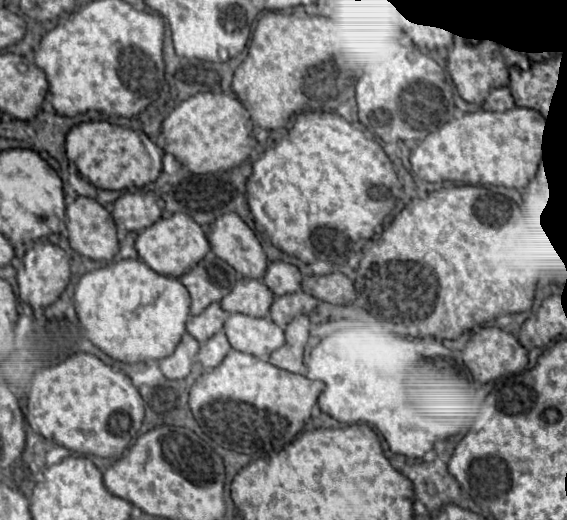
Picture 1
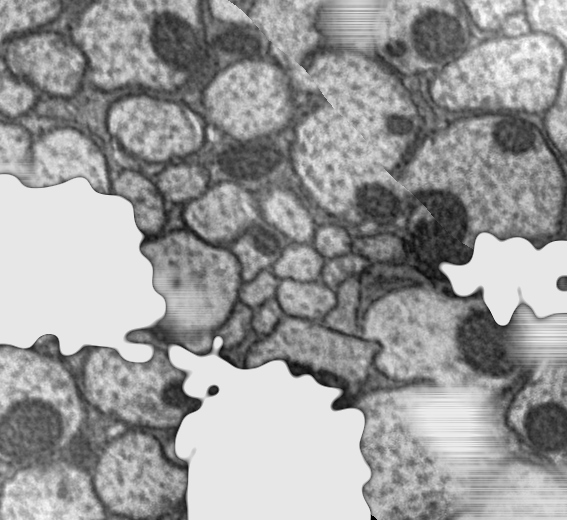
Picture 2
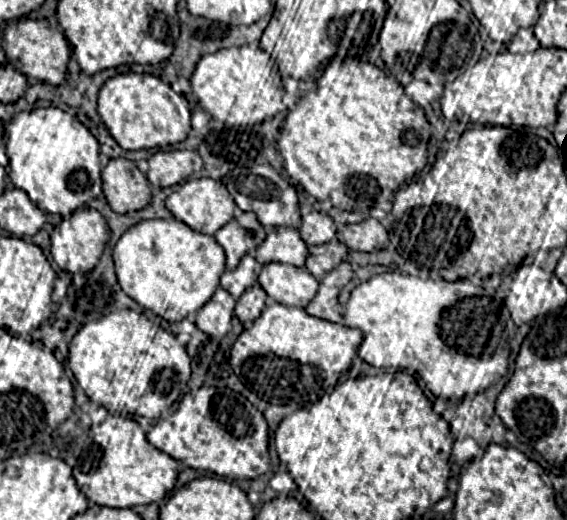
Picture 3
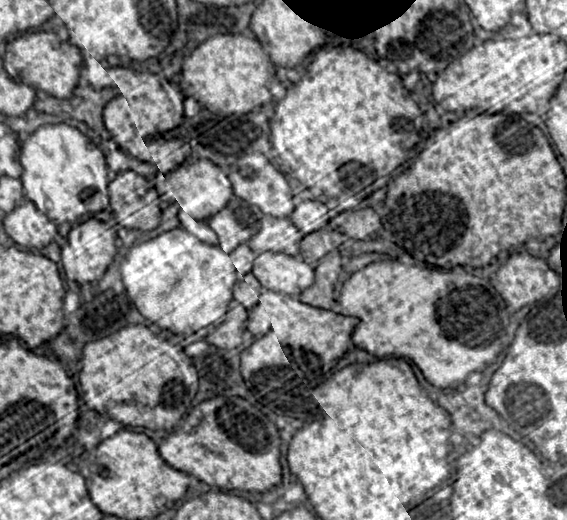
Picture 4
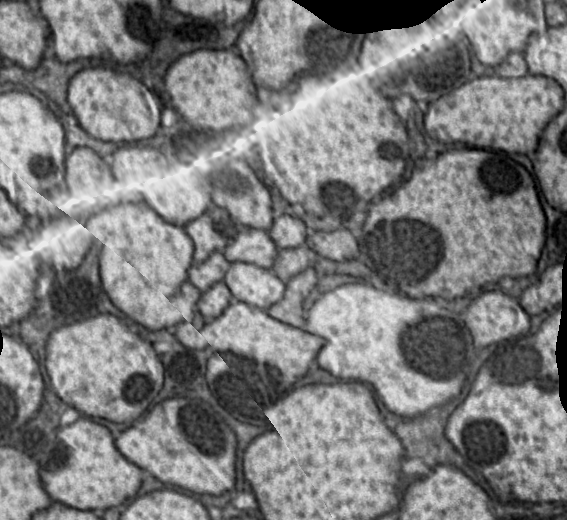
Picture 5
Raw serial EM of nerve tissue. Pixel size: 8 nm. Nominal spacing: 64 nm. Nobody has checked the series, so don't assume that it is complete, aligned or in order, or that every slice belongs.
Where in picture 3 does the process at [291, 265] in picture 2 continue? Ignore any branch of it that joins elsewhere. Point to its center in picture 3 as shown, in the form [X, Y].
[282, 244]

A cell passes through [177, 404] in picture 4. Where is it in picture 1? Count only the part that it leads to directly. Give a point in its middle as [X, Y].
[80, 404]

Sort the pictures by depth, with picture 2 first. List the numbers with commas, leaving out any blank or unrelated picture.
2, 1, 4, 5, 3

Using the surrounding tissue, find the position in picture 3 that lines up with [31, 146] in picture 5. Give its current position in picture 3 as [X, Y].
[65, 162]

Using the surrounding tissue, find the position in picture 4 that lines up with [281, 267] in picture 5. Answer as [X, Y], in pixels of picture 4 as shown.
[306, 252]

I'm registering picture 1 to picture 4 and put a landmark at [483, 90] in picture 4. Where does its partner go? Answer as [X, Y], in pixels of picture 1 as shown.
[462, 161]

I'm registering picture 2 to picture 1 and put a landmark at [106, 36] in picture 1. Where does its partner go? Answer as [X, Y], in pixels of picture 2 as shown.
[142, 8]

